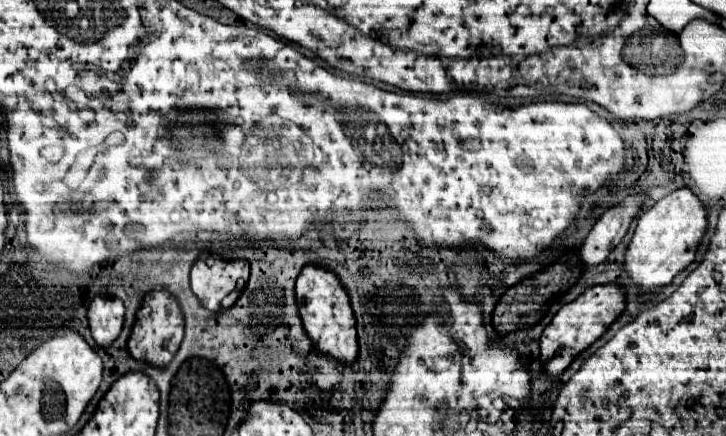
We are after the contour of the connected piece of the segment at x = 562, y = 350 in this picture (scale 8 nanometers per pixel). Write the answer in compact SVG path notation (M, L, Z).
M618 284L592 286L574 302L562 306L558 314L552 318L552 322L544 328L540 338L540 352L542 352L540 358L554 360L548 366L548 372L552 376L562 374L580 352L584 352L610 328L610 324L624 312L624 308L626 308L626 292Z

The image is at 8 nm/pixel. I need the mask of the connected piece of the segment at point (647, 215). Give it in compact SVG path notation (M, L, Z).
M690 188L674 190L672 194L656 202L654 208L640 214L634 238L626 250L626 274L640 290L654 290L670 284L678 272L694 262L706 228L708 214L704 204L692 194Z

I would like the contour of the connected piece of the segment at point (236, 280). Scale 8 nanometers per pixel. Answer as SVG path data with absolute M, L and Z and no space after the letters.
M202 254L192 266L192 292L208 310L226 310L242 294L248 274L248 260L226 260L214 258L214 254Z

